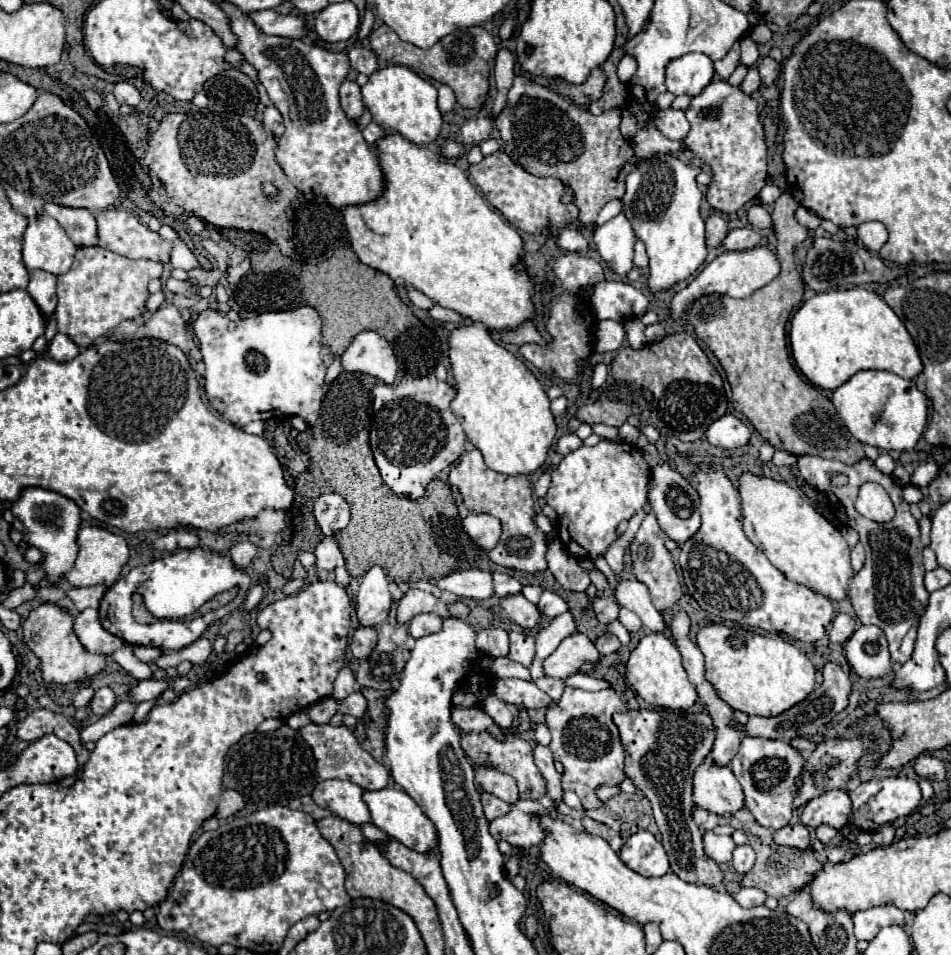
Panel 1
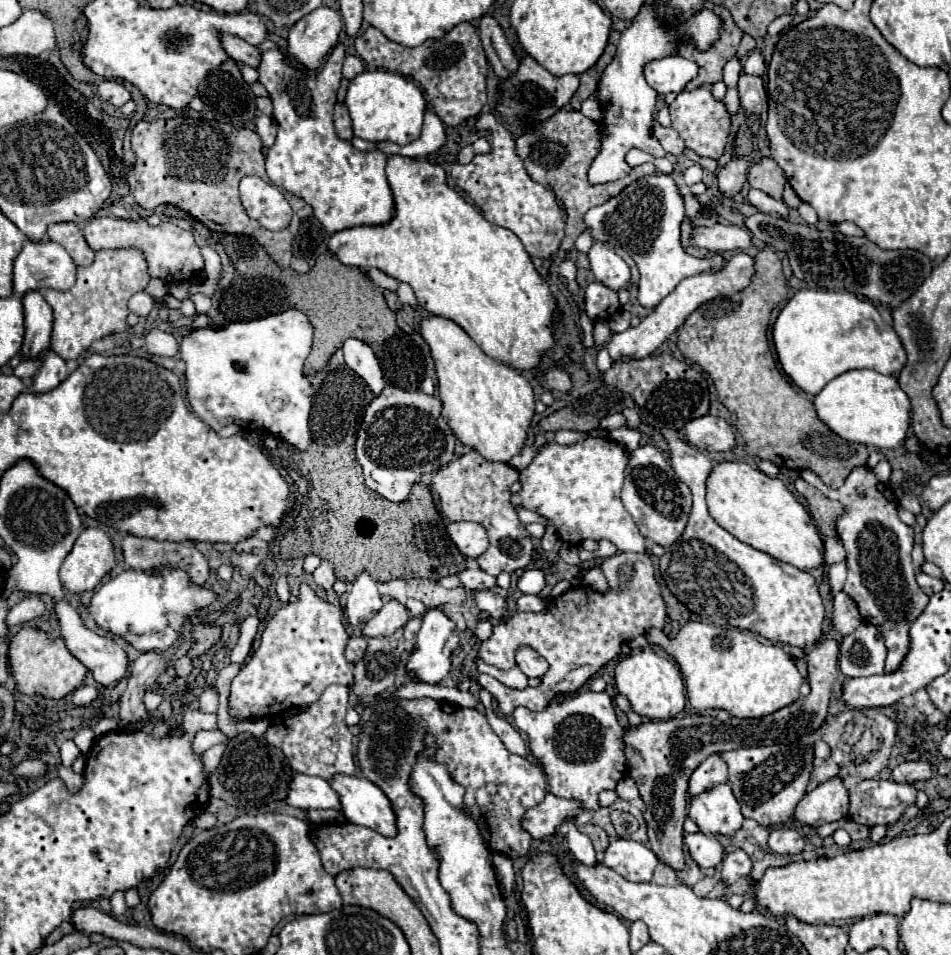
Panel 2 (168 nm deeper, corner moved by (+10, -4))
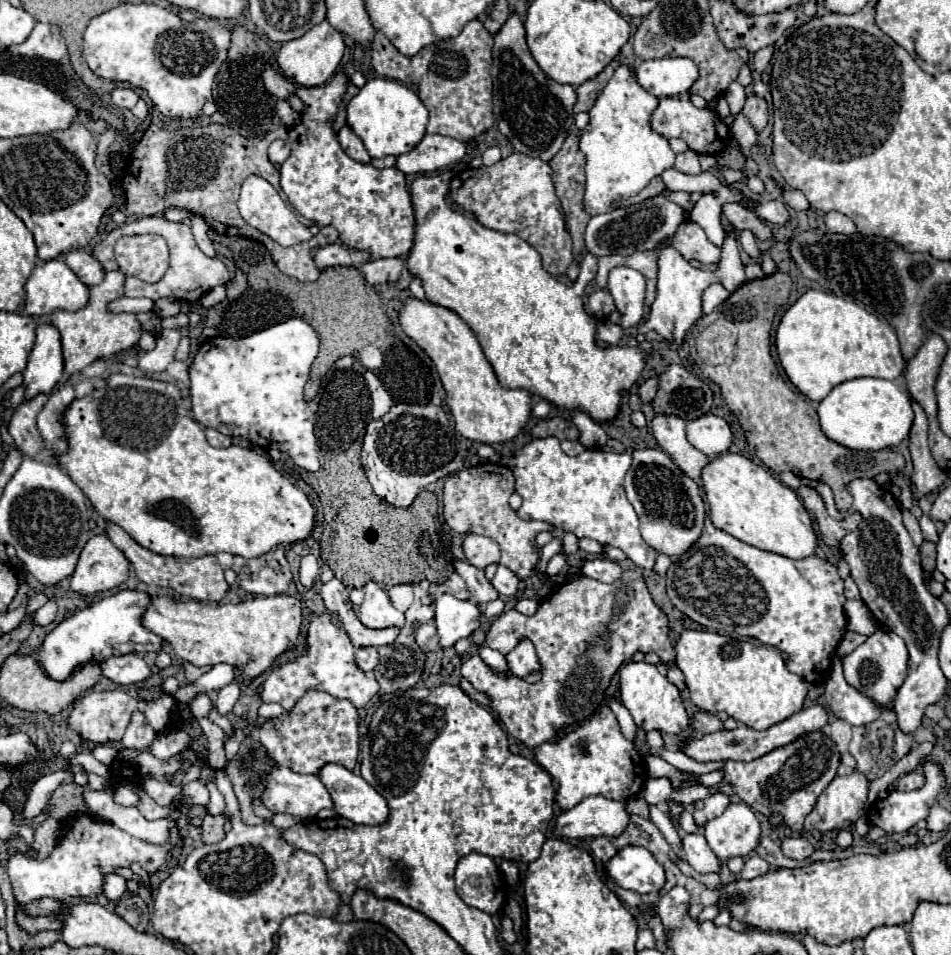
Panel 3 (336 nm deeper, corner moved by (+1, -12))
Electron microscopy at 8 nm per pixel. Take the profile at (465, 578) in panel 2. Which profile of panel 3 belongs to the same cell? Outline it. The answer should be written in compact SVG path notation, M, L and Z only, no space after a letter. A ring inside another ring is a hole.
M500 564L498 572L492 578L492 586L500 592L500 596L514 596L518 592L516 584L518 584L518 578L506 566Z

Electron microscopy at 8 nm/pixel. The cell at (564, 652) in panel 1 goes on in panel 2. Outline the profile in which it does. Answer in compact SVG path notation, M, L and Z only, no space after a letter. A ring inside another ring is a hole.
M521 646L517 648L515 652L515 662L517 666L521 668L521 672L525 676L535 676L535 678L541 678L545 672L547 672L547 660L541 658L533 648L529 646Z

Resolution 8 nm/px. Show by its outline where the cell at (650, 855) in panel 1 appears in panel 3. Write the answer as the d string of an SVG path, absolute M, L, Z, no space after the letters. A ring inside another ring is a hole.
M626 846L608 862L608 874L622 888L648 894L664 886L664 868L654 856L640 846Z

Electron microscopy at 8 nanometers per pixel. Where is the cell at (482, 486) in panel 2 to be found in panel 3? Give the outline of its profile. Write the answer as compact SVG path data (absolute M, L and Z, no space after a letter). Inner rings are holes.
M482 462L476 466L468 466L446 478L444 484L444 520L446 524L460 534L484 534L500 544L502 558L500 564L510 568L520 580L526 580L536 562L538 562L538 546L536 534L542 530L550 530L546 522L526 522L516 516L510 508L508 498L514 492L514 474L508 466Z

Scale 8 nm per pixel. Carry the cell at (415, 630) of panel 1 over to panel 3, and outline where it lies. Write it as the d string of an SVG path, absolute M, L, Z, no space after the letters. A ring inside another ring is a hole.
M426 622L426 624L418 626L418 630L416 630L416 644L424 652L438 650L438 634L434 632L434 622Z

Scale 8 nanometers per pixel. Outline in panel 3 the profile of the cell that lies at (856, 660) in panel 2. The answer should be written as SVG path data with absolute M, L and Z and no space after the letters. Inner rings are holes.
M876 630L868 640L858 646L852 654L842 658L844 666L844 678L850 686L858 688L862 694L870 696L872 700L878 700L878 704L890 706L890 702L896 696L896 690L902 686L902 680L906 676L906 662L908 662L908 650L904 640L888 630Z

